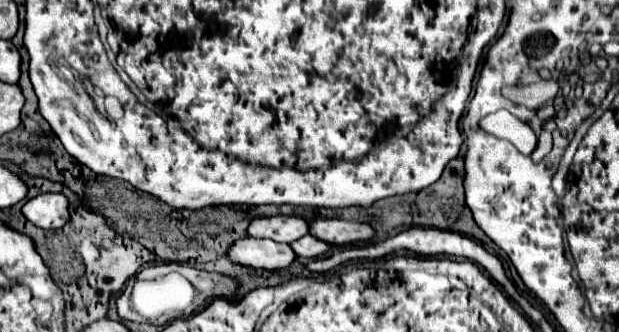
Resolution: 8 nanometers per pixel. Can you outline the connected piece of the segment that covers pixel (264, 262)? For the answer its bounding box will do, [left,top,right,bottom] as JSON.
[229,238,297,270]

